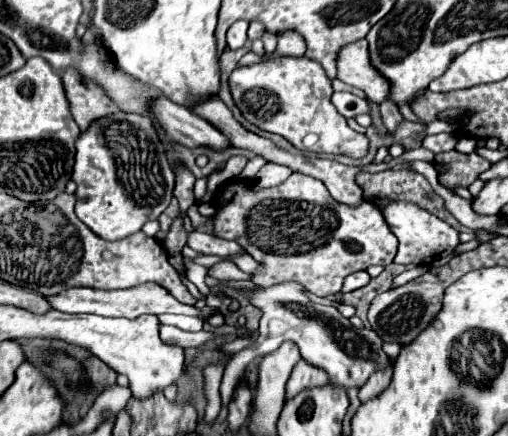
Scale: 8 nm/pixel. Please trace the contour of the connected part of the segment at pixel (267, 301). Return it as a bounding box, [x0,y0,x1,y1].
[221,281,391,405]

